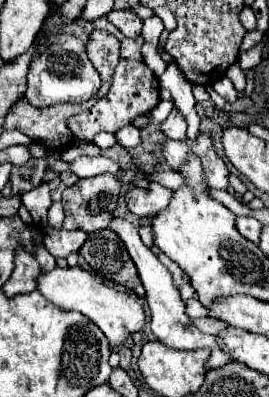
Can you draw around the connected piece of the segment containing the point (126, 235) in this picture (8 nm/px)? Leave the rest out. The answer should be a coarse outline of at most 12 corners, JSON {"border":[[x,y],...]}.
{"border":[[123,218],[121,236],[147,290],[151,332],[173,350],[207,346],[207,370],[235,362],[187,316],[169,270]]}

